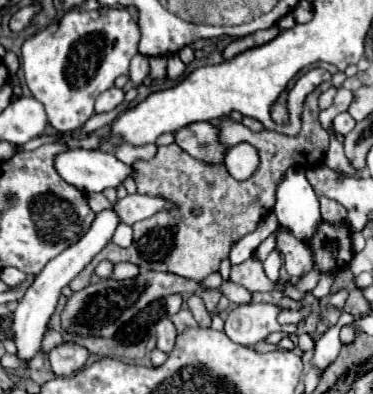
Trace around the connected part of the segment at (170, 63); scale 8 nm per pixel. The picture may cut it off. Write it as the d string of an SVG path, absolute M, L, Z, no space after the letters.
M171 55L167 59L167 79L179 79L185 73L185 65L177 55Z

